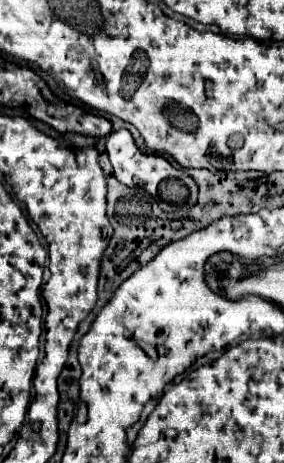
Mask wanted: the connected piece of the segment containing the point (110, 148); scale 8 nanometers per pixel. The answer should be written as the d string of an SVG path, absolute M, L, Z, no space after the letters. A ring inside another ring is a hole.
M128 129L112 131L112 133L108 135L108 139L106 139L106 151L108 151L110 163L112 163L112 167L114 167L116 179L120 179L124 185L142 185L144 189L148 189L150 195L156 197L158 185L160 185L164 179L178 179L178 181L182 181L182 183L188 187L188 191L190 191L190 197L188 197L186 205L190 205L192 201L196 201L196 183L194 183L190 177L186 177L182 171L174 169L172 163L170 163L168 159L164 159L162 155L146 155L146 153L142 155L140 149L136 147L136 143L134 143L134 139L132 139L132 135L130 135Z

